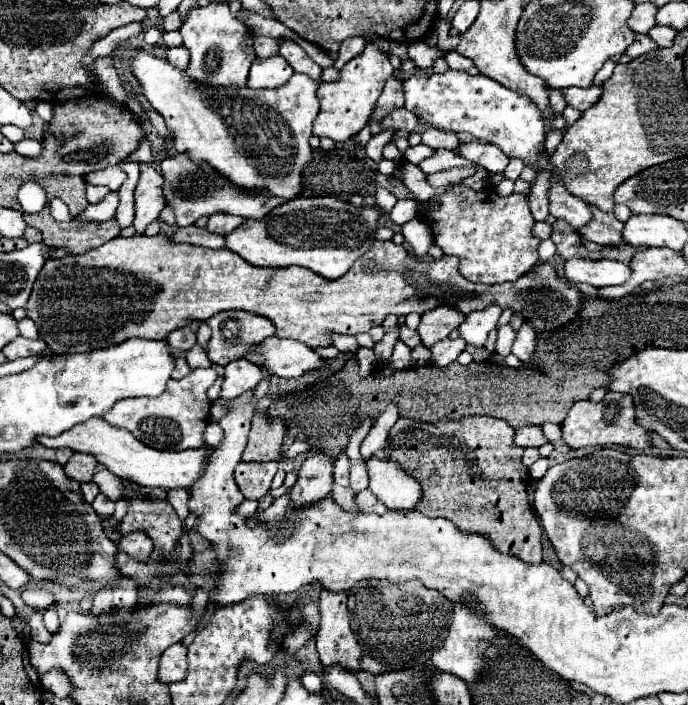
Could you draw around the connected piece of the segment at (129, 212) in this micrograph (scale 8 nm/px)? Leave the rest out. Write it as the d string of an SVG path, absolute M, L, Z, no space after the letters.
M134 164L134 172L128 172L128 180L120 188L120 204L118 204L116 218L114 218L122 228L132 226L132 220L134 220L134 196L132 196L132 190L134 190L136 182L138 182L138 166Z

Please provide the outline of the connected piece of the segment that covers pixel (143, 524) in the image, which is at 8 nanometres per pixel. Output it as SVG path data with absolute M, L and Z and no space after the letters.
M130 478L124 480L128 484L134 484L136 488L128 486L122 492L122 498L130 502L128 512L120 524L122 534L144 532L152 538L154 546L164 556L170 556L174 552L174 546L178 544L178 538L184 534L184 524L178 520L174 508L168 502L152 498L150 494L142 492L142 488L134 480Z

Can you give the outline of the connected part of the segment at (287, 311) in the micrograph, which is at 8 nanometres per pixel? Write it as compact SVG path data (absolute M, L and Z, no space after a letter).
M164 234L156 236L132 236L116 238L84 254L68 254L64 258L50 258L44 262L30 300L26 304L26 316L36 322L40 338L56 354L74 354L90 352L94 348L108 348L120 344L126 338L166 338L172 330L186 326L192 320L208 320L210 316L224 310L246 310L258 316L268 318L276 326L278 338L296 338L312 348L330 346L332 334L350 334L368 332L372 326L380 326L388 314L406 316L410 312L424 314L428 308L438 308L442 304L454 306L462 314L474 310L484 310L490 304L500 306L502 310L510 308L514 316L520 316L526 322L534 324L538 336L554 334L564 324L572 322L578 316L584 294L570 284L566 278L560 278L554 268L544 262L528 270L516 282L502 284L474 284L460 276L458 258L442 256L430 258L428 262L412 256L404 246L394 244L392 240L376 240L372 248L360 256L354 266L338 280L326 280L308 268L258 268L246 264L238 254L228 248L212 250L192 244L174 244L172 238Z

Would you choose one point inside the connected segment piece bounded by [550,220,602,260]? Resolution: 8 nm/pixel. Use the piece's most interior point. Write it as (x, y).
(567, 241)

